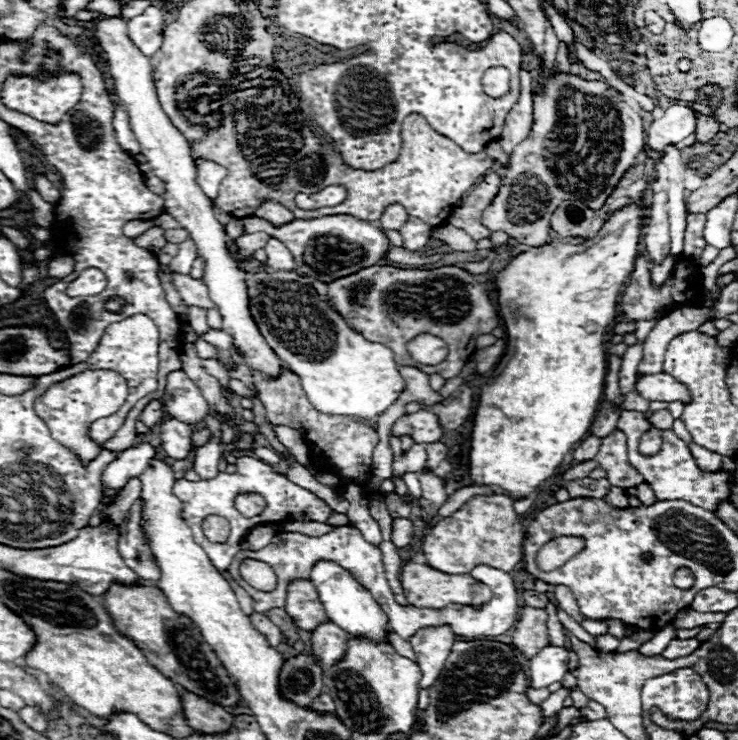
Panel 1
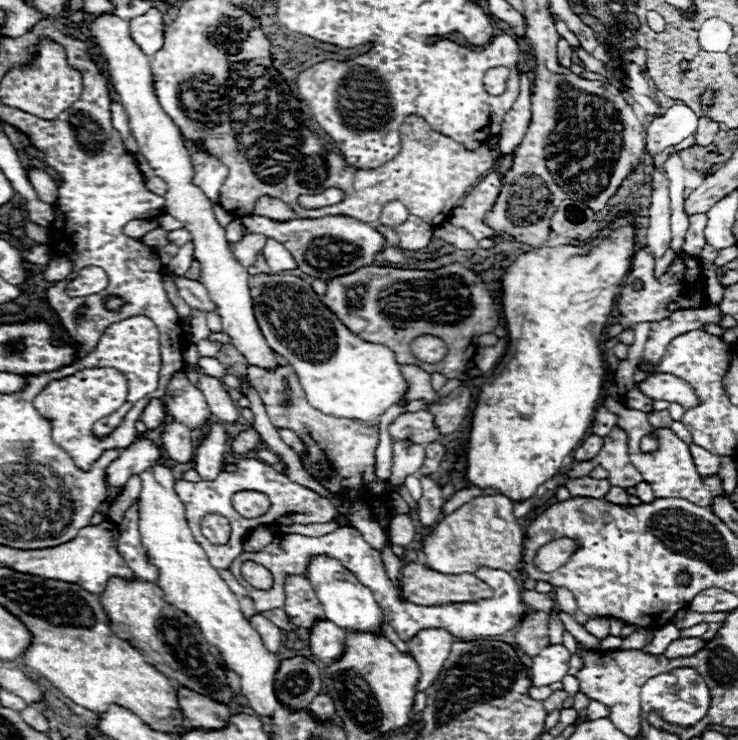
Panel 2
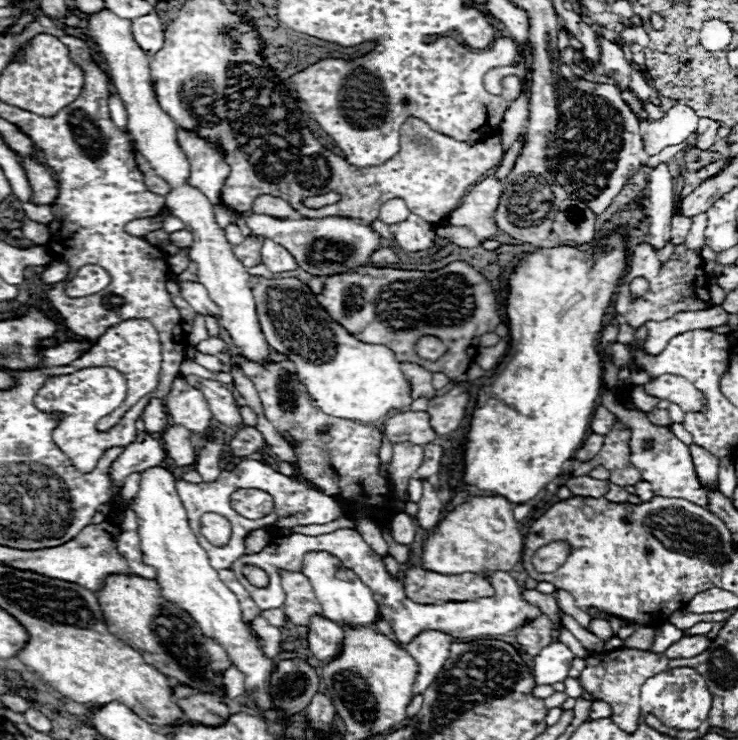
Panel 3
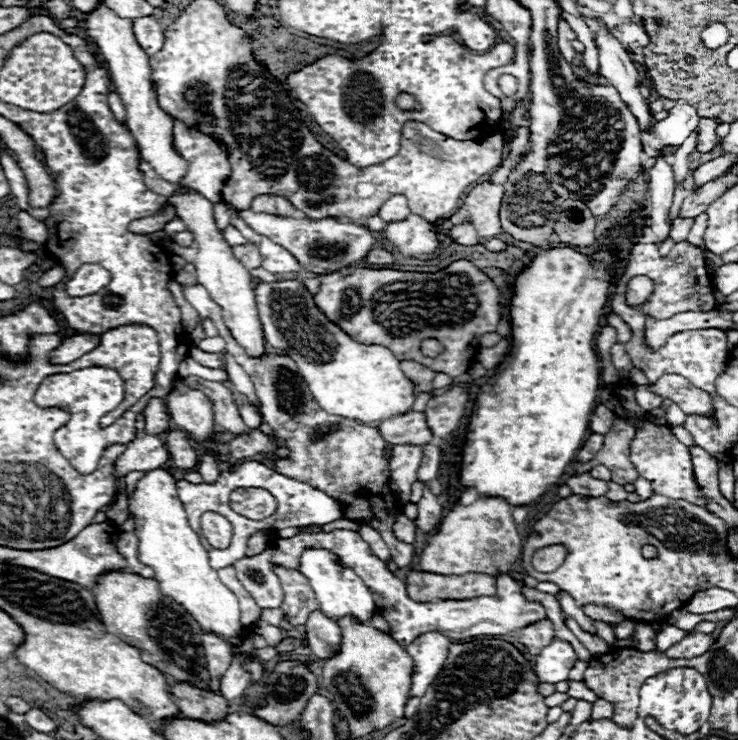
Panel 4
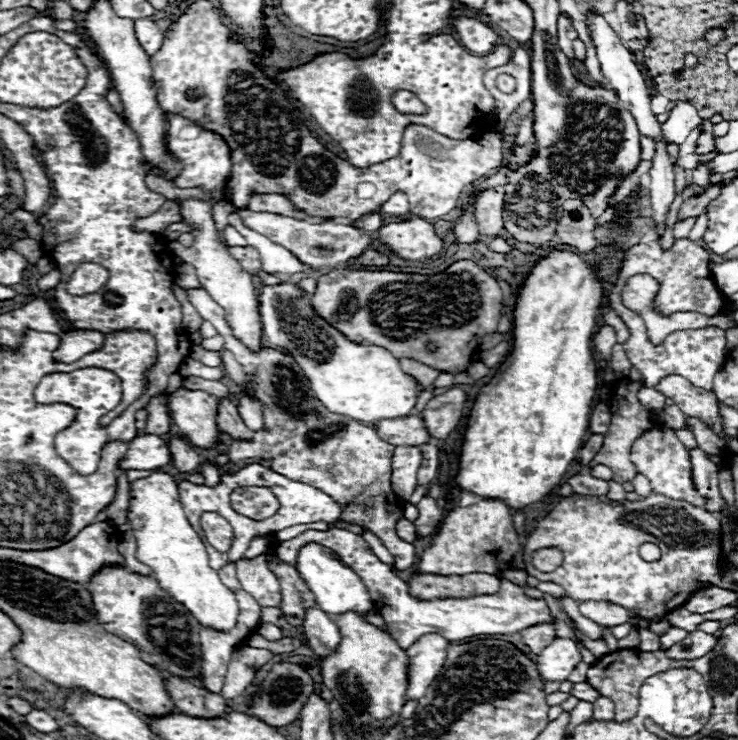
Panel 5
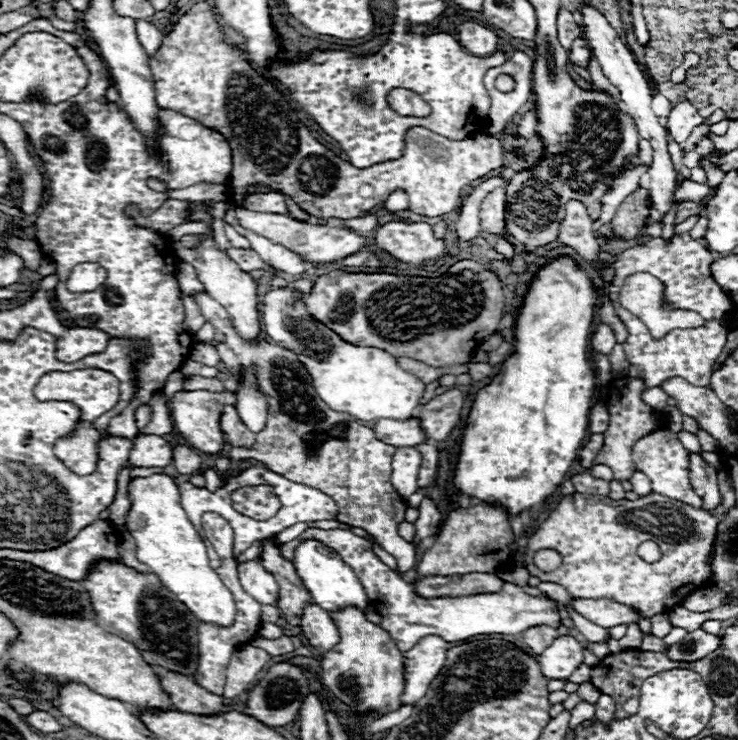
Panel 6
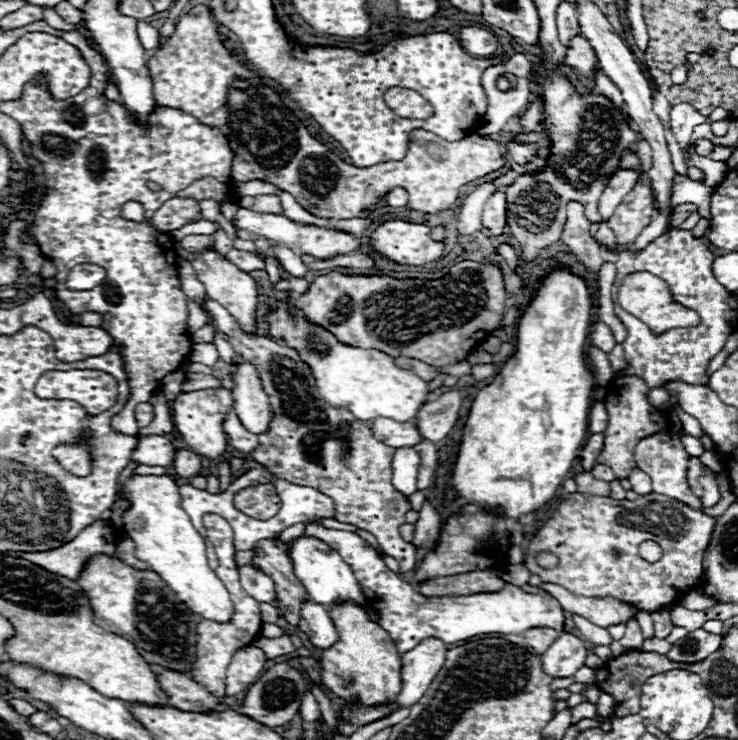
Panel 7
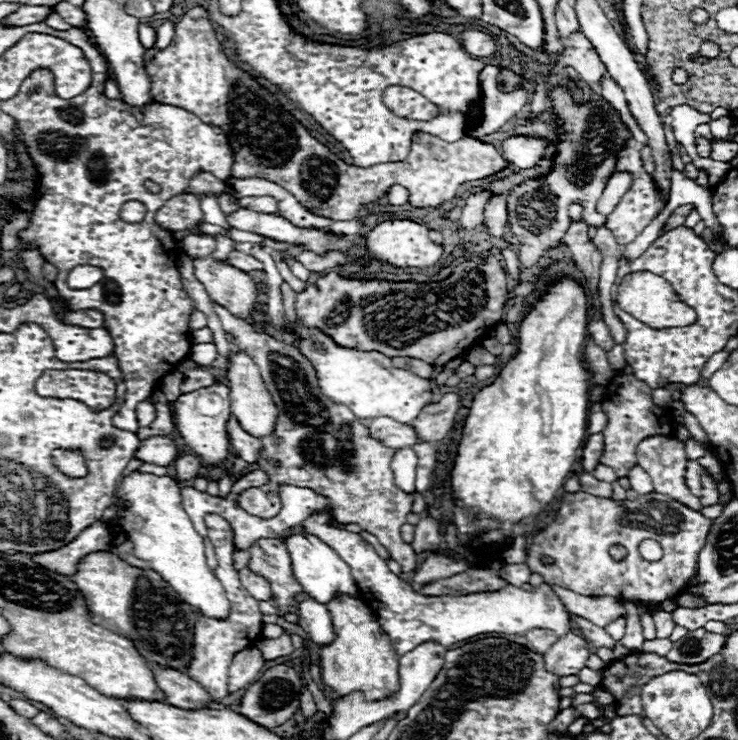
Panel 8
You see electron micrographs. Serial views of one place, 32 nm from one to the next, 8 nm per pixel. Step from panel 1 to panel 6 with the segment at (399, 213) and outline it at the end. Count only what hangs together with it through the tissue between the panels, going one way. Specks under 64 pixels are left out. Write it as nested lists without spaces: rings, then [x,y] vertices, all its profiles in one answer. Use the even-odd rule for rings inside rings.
[[[394,190],[392,196],[386,198],[386,208],[388,210],[406,210],[408,208],[408,194],[404,194],[402,190]]]

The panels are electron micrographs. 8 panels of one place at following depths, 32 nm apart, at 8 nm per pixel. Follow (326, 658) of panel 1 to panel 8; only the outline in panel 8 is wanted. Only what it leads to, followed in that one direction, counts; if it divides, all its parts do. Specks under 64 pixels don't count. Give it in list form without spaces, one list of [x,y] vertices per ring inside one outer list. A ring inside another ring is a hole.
[[[306,592],[298,594],[296,602],[298,602],[298,616],[300,616],[298,626],[318,646],[330,644],[334,638],[334,630],[332,630],[332,618],[330,618],[330,612],[326,610],[326,606],[316,602]]]

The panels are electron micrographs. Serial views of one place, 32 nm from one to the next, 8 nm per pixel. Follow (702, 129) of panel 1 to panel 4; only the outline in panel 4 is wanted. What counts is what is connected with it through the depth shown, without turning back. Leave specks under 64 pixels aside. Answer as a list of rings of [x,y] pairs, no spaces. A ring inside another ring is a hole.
[[[702,118],[700,120],[700,128],[698,128],[698,152],[710,152],[714,148],[714,136],[716,136],[716,122]]]

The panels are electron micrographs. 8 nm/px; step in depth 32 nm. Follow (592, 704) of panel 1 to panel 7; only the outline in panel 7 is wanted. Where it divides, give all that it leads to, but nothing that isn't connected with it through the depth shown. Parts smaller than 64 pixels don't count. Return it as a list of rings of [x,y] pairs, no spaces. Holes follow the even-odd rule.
[[[600,690],[598,702],[596,702],[596,710],[598,710],[598,716],[602,720],[610,720],[612,712],[614,712],[614,698],[610,694],[606,694],[606,692]]]

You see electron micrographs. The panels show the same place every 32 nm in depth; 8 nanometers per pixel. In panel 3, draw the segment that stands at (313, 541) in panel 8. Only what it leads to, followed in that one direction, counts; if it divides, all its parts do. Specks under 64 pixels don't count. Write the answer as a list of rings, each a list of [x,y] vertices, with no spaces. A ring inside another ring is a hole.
[[[308,552],[304,554],[302,574],[310,580],[314,594],[322,606],[322,612],[326,618],[342,624],[356,624],[356,626],[370,626],[376,618],[380,618],[378,604],[372,598],[372,592],[368,586],[362,584],[362,580],[348,568],[342,566],[342,562],[328,554],[328,552]]]

